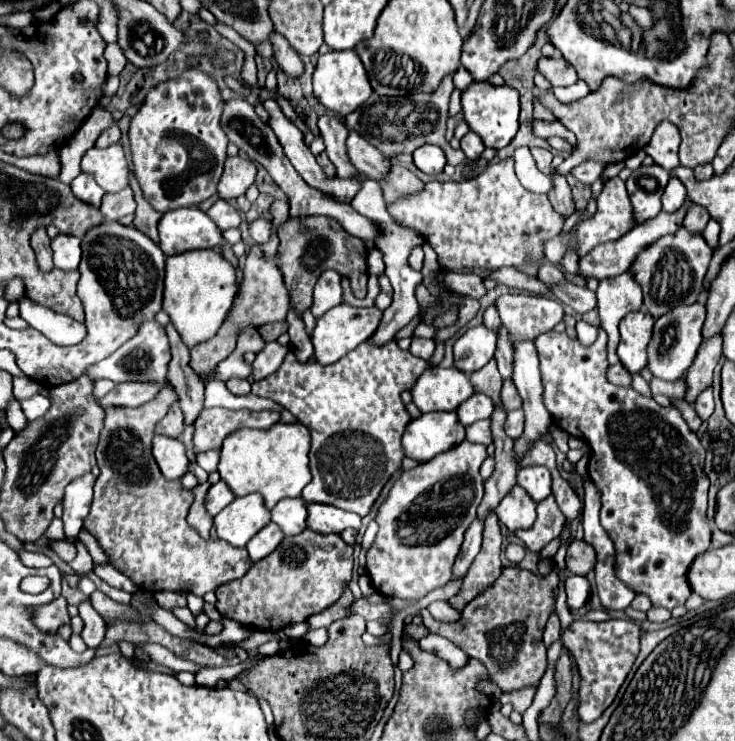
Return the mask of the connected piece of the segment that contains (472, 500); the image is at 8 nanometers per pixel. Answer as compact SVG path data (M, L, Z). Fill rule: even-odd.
M462 441L460 445L436 455L426 463L420 463L410 471L402 471L402 475L394 481L388 497L378 507L376 523L380 529L372 547L368 549L368 563L366 563L372 585L380 595L418 601L426 597L430 591L444 587L452 579L452 567L456 555L460 553L464 531L476 517L476 507L480 505L484 495L482 477L478 473L484 459L486 459L484 445Z

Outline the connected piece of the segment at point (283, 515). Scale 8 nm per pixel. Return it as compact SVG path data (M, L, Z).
M282 499L270 511L272 521L282 529L284 535L296 535L306 529L306 503L304 499Z

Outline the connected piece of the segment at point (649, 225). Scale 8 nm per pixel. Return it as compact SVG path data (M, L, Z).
M678 209L674 213L664 213L660 211L656 217L632 227L632 231L628 231L628 235L622 235L620 239L616 241L610 241L610 243L604 243L600 247L594 247L592 249L592 255L588 255L588 259L580 259L580 275L584 277L596 277L596 279L606 279L606 277L616 277L624 271L630 269L630 265L634 263L634 259L646 249L650 247L654 241L658 241L660 237L664 235L672 235L676 233L680 227L682 227L682 221L686 217L686 211L688 209Z

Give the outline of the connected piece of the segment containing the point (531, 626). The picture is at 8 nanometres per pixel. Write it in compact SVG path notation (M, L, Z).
M504 567L500 577L462 609L464 623L460 627L448 627L448 623L434 621L426 609L422 611L422 619L430 633L450 639L470 659L484 663L490 681L496 683L502 693L524 687L538 689L546 671L546 647L542 643L542 631L550 613L554 611L552 589L556 589L556 585L556 573L538 577L520 567Z

